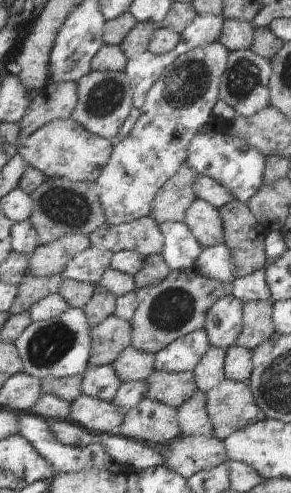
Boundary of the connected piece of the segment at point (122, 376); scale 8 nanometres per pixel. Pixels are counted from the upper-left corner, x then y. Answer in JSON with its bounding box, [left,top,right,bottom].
[111,345,155,383]

